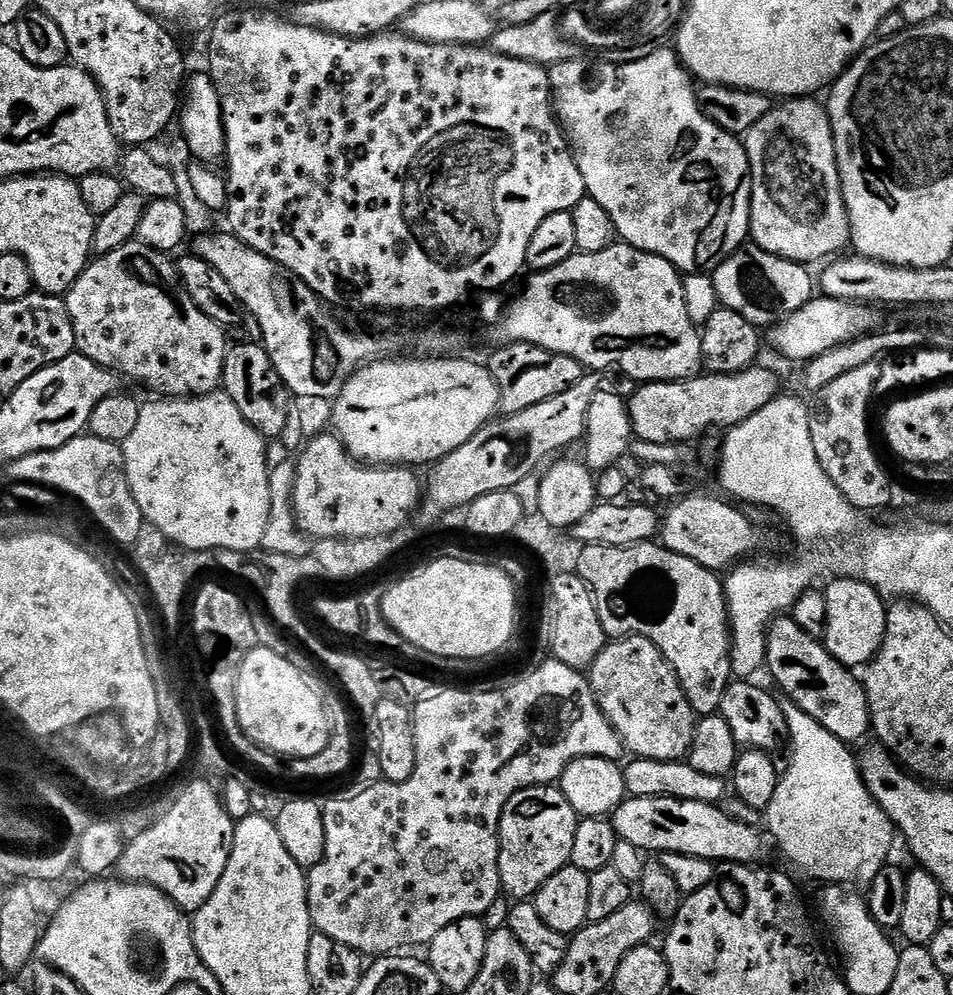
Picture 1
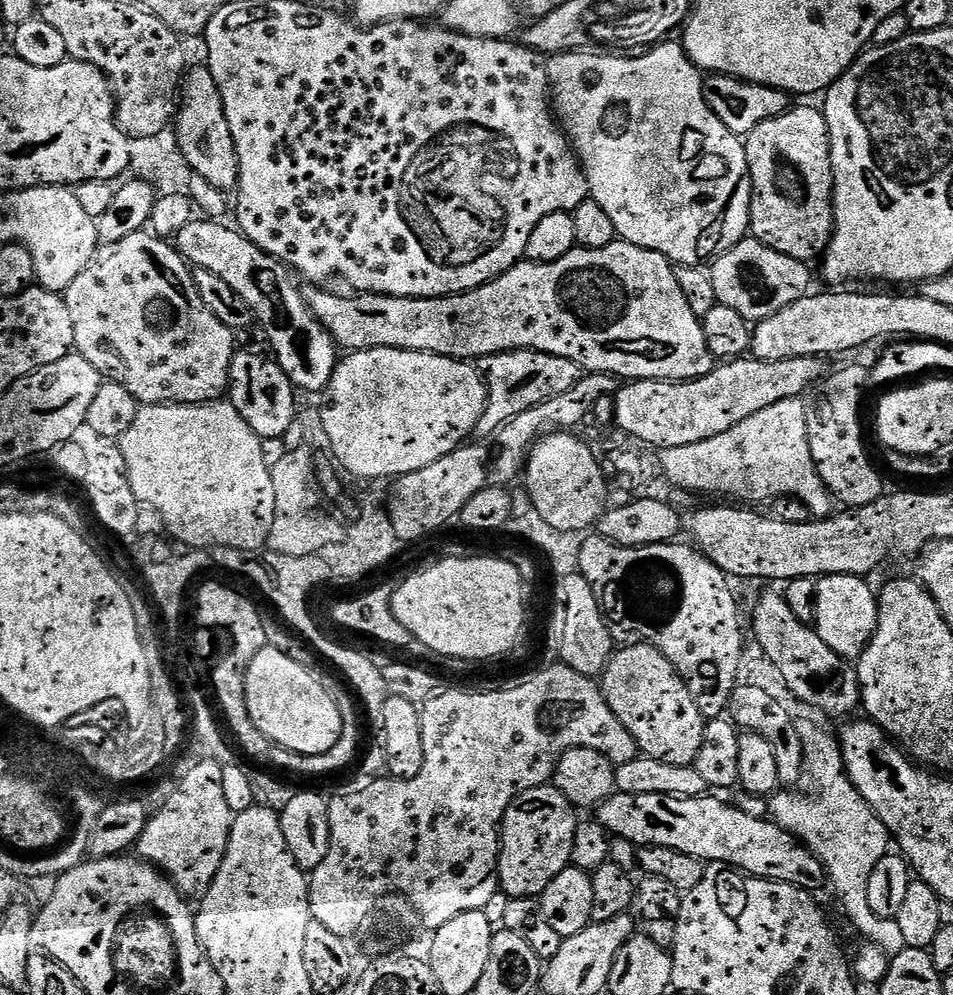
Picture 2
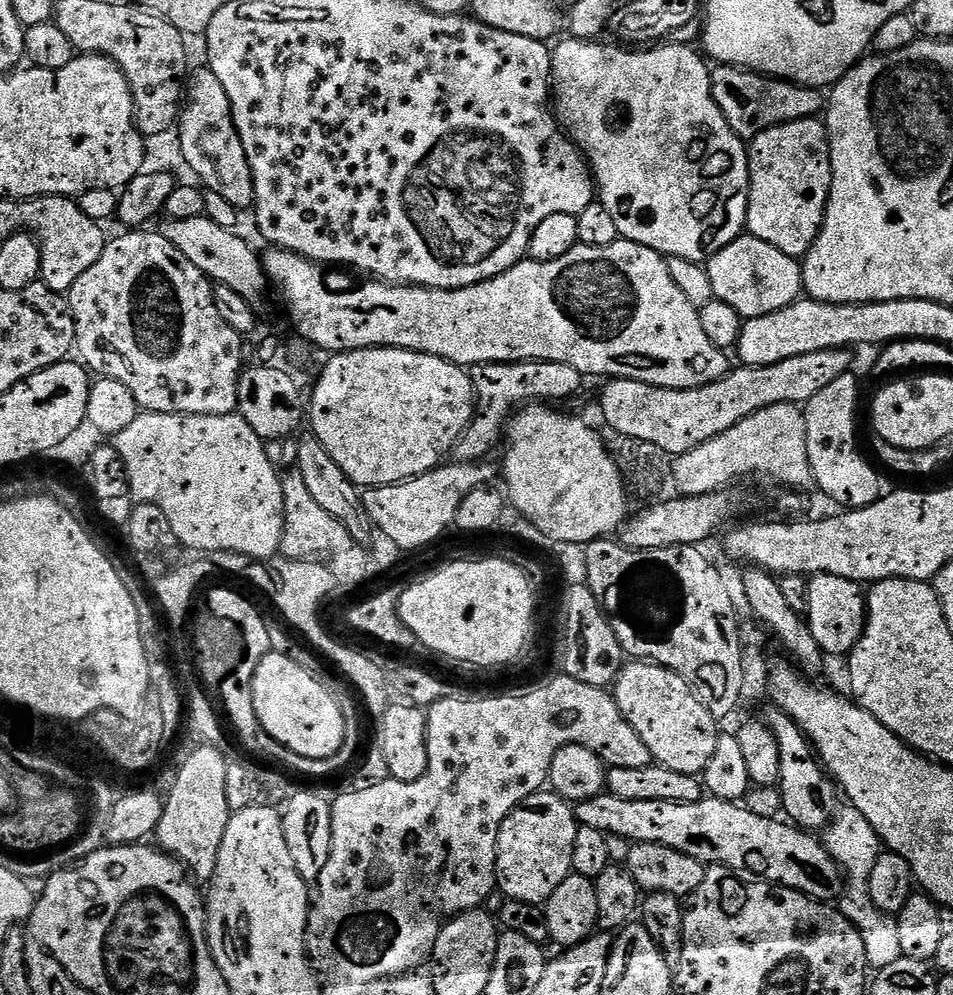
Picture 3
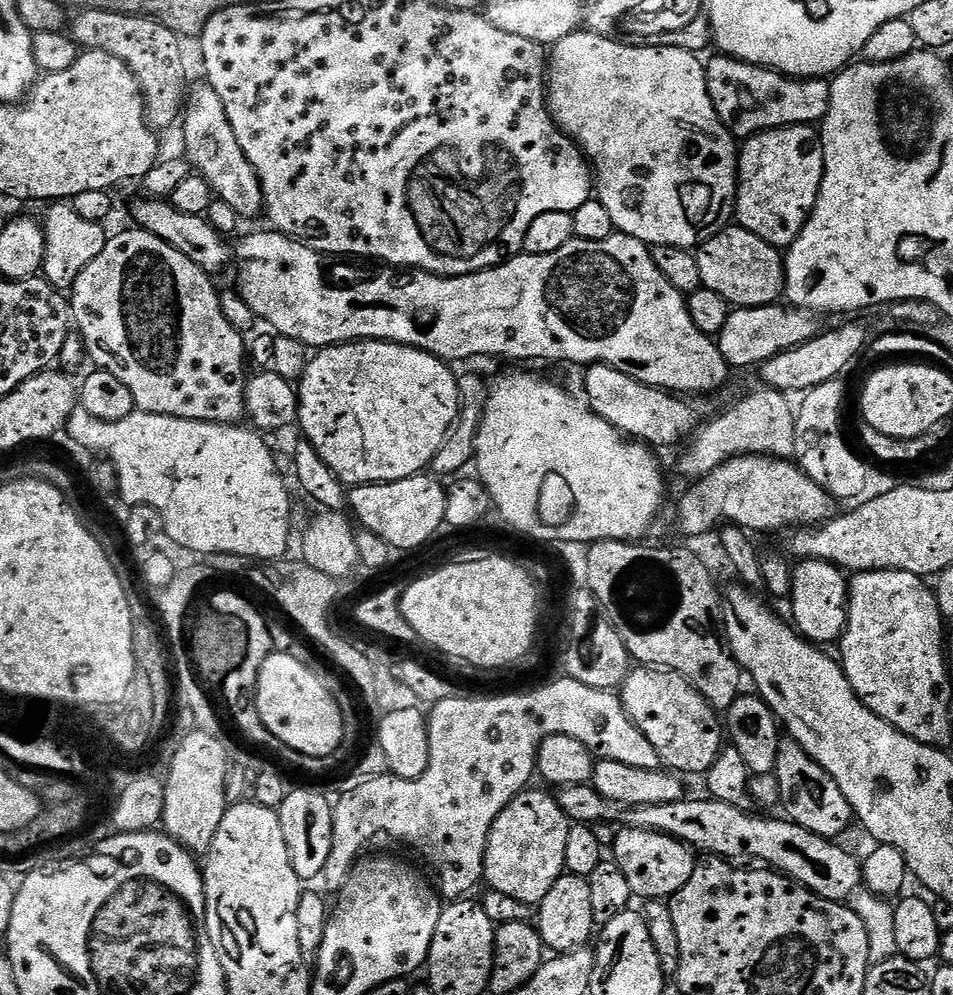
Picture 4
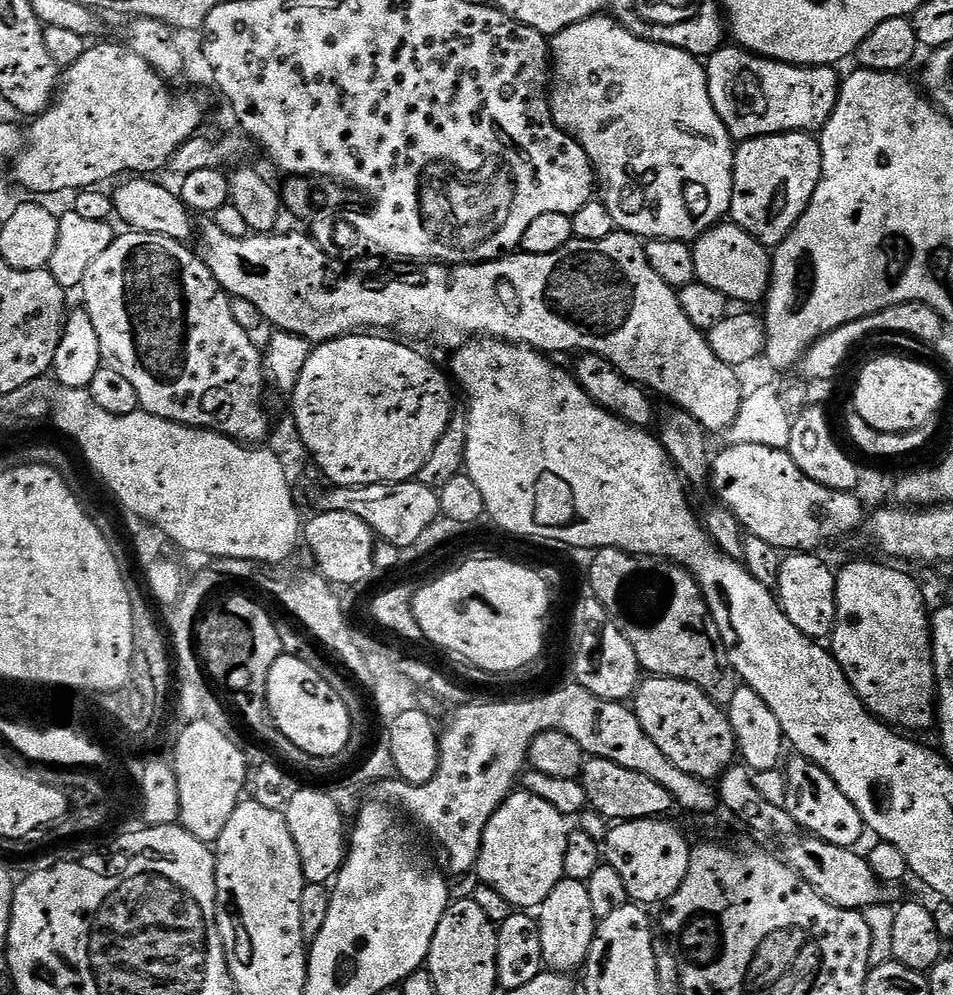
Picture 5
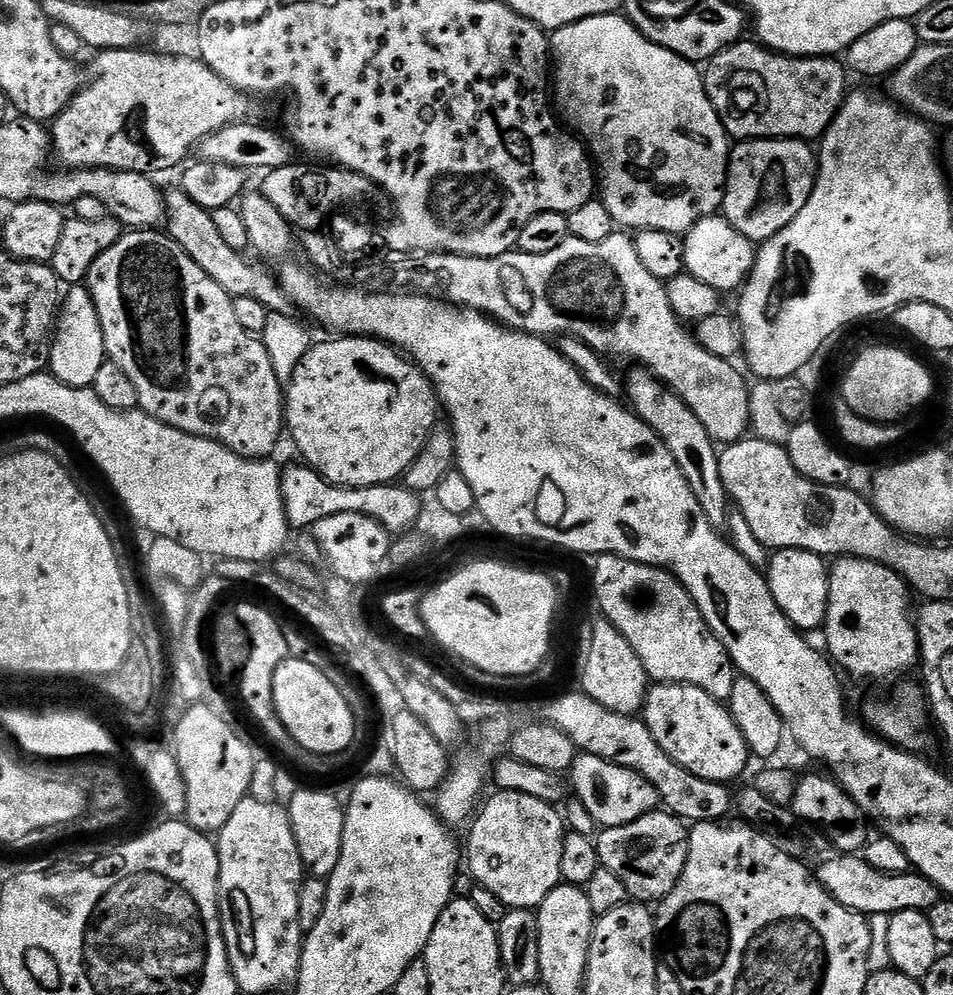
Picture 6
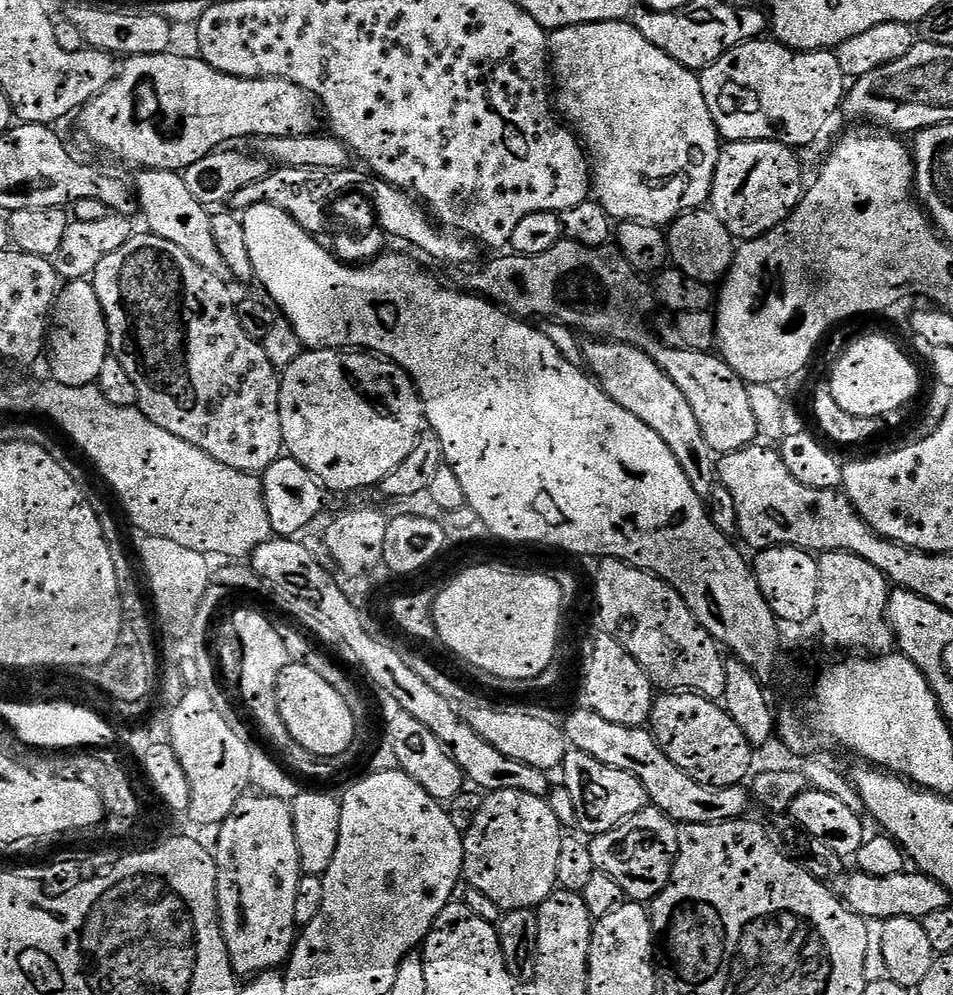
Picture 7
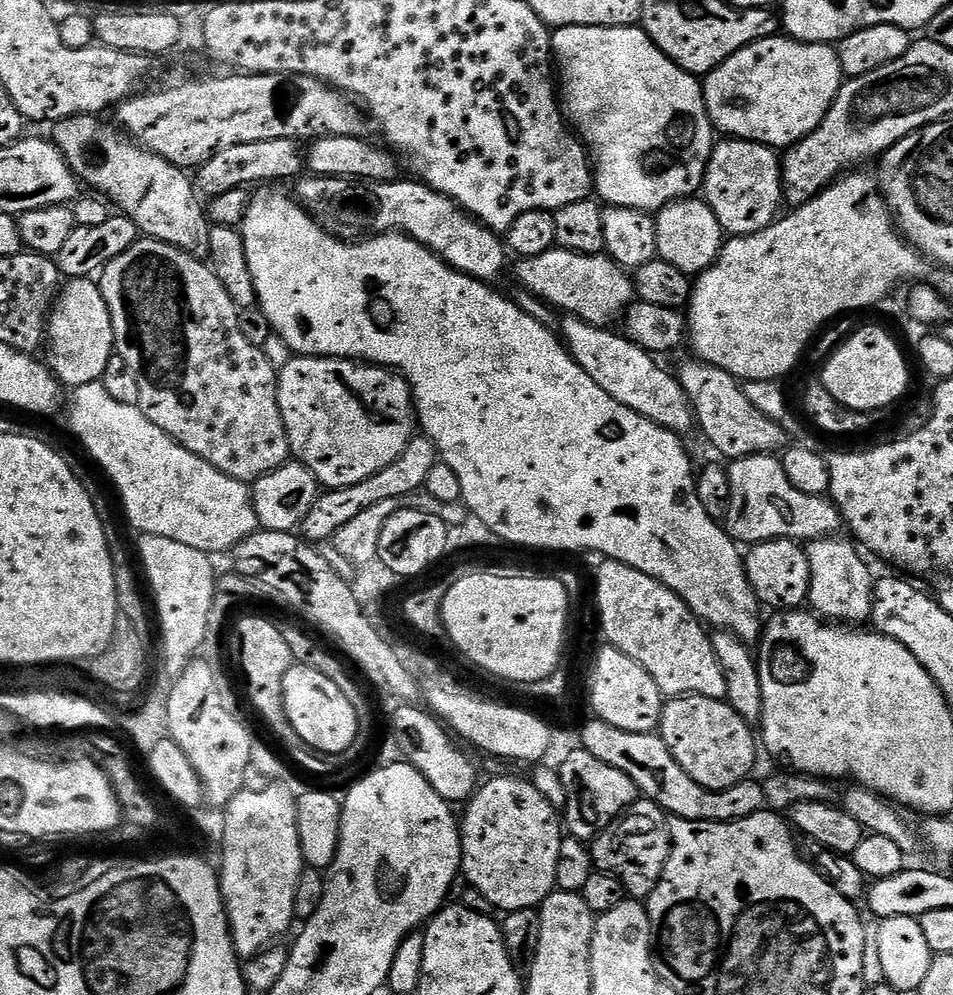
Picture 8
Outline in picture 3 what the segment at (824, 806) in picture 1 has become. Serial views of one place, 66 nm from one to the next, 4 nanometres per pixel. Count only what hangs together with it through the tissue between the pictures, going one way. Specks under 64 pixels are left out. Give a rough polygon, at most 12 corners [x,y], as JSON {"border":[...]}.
{"border":[[841,807],[822,836],[842,865],[838,901],[879,970],[904,955],[898,919],[874,906],[870,870],[882,851],[863,813]]}

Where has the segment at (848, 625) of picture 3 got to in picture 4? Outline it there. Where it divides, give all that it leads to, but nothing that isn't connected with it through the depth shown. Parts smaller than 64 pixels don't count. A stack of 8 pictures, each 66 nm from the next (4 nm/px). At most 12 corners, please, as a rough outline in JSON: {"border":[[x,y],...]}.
{"border":[[825,560],[792,569],[791,623],[835,645],[848,624],[849,577]]}

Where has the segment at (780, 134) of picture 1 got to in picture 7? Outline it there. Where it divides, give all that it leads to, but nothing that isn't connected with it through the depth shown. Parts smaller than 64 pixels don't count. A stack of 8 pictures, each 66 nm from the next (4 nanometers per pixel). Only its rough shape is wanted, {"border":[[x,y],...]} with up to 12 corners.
{"border":[[720,149],[710,210],[737,241],[765,236],[806,191],[797,149]]}

